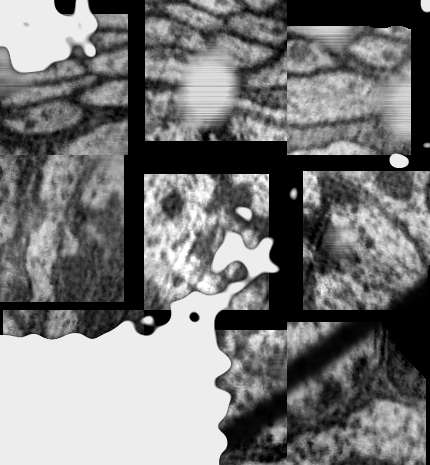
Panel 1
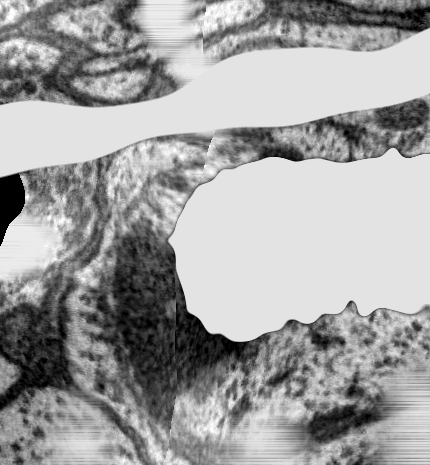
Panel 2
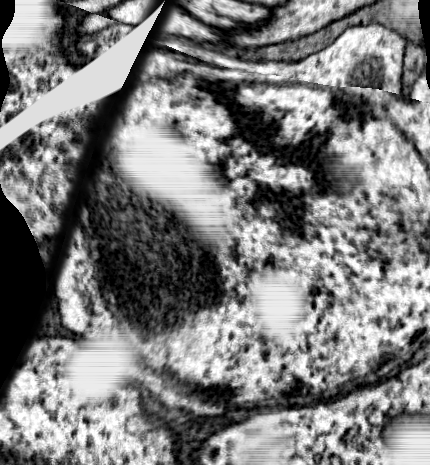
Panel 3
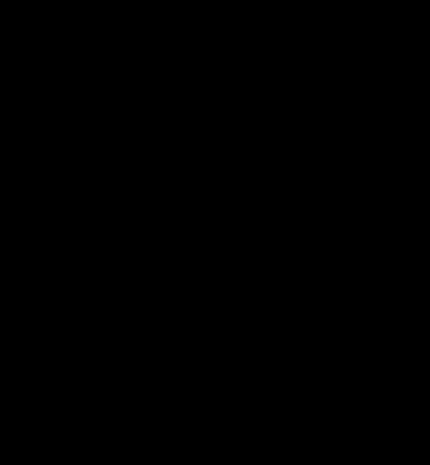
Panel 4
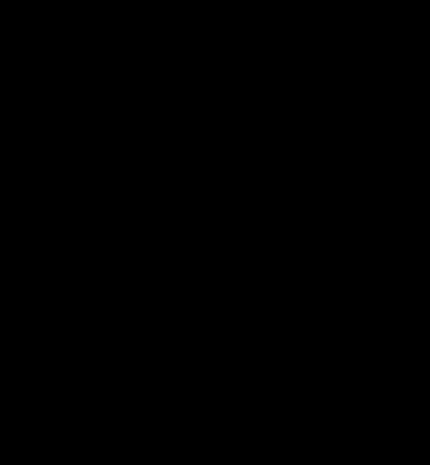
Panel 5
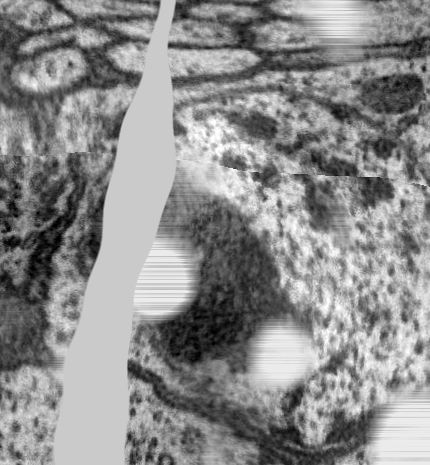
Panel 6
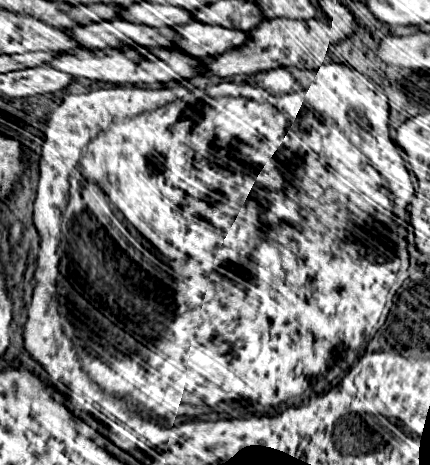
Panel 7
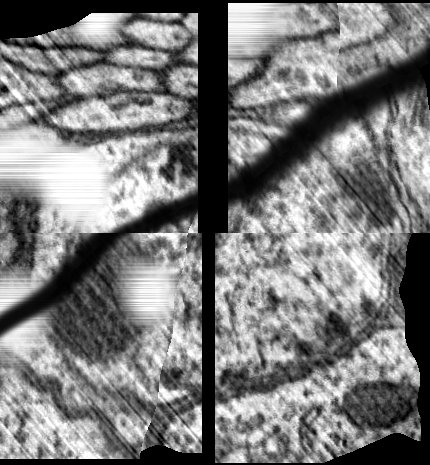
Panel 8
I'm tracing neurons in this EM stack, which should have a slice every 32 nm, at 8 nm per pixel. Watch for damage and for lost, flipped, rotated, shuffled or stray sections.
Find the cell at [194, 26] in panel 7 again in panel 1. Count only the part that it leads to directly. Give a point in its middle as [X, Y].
[237, 53]

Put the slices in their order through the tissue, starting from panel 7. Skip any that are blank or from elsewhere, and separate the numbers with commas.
7, 8, 1, 3, 2, 6

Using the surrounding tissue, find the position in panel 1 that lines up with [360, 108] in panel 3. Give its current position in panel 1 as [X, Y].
[351, 194]

